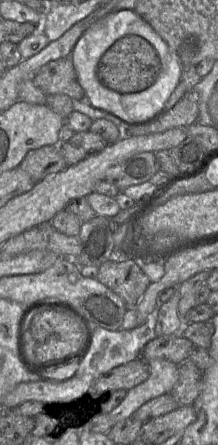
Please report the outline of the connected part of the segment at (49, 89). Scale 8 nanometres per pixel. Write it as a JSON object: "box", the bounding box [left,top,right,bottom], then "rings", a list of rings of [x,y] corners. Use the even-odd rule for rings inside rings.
{"box":[33,57,85,101],"rings":[[[71,57],[47,63],[37,72],[33,81],[46,95],[64,94],[73,101],[85,100]]]}

